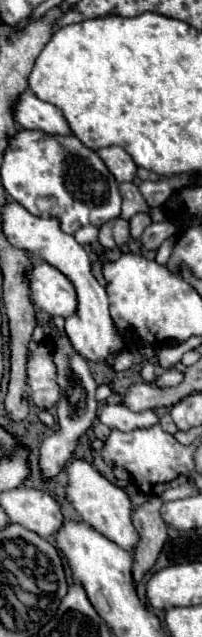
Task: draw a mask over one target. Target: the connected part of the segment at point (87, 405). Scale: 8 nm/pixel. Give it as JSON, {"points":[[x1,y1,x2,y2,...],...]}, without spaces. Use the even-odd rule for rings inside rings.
{"points":[[48,336,50,340,54,340,56,348,54,350,54,362,56,362,56,368,58,368,58,384,60,384,60,402,58,402,58,410,56,410,56,416,58,416,58,430,48,436,42,446,40,446,40,460,38,460,38,466,40,466,40,474,42,474,42,480,52,480,56,478,64,466,70,462,72,458,72,452,78,444,78,438,92,426,92,422,96,420,96,398,94,398,94,392,96,392,96,382,90,374,90,368,88,368,88,362,72,348,72,344,68,342,66,336]]}

